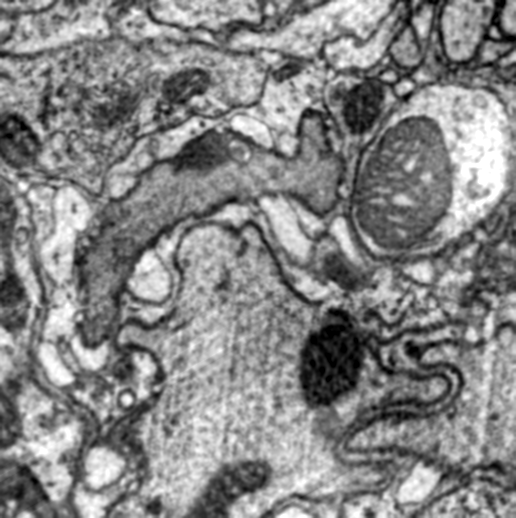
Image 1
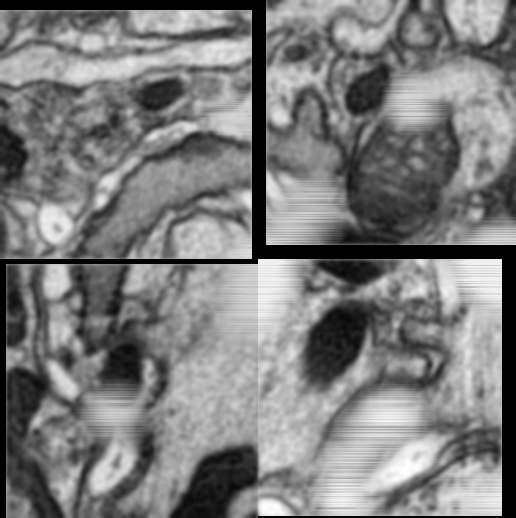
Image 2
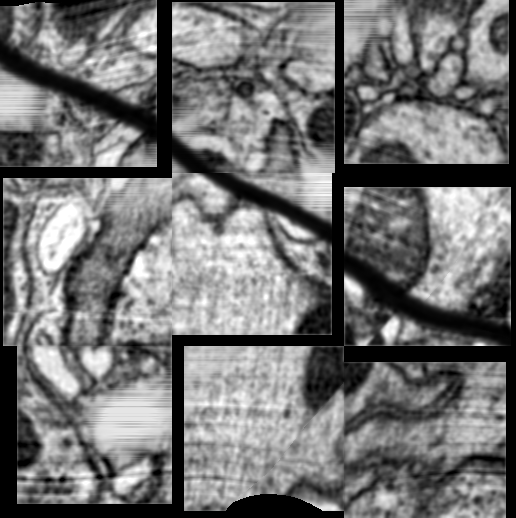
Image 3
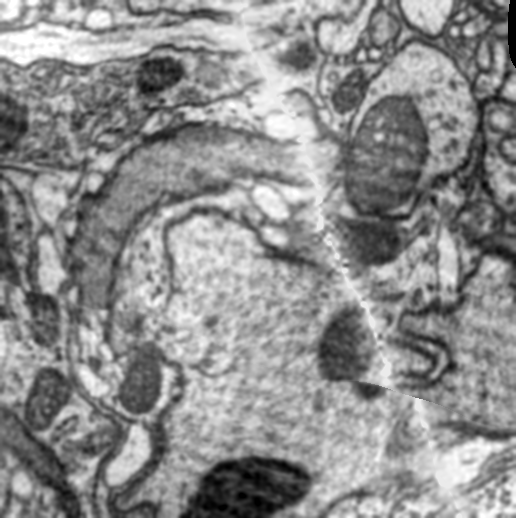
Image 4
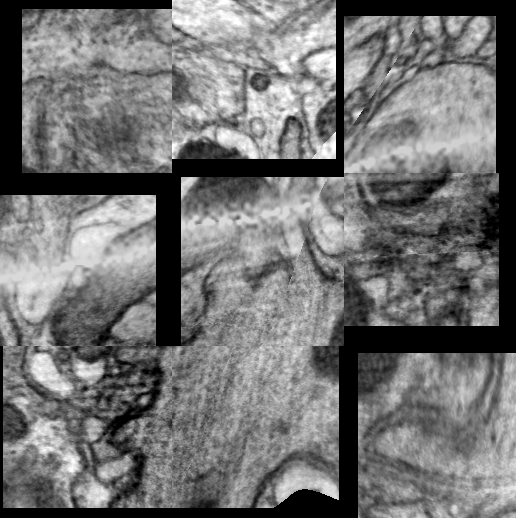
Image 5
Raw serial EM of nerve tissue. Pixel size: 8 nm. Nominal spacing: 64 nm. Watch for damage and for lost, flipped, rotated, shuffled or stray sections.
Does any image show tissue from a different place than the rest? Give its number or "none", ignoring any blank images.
none

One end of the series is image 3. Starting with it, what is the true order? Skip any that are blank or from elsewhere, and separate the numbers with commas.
3, 5, 1, 2, 4

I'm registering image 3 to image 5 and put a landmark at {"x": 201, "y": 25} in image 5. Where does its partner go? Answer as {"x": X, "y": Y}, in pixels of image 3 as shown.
{"x": 200, "y": 51}

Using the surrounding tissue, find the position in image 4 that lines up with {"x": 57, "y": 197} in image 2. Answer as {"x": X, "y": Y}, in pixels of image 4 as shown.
{"x": 52, "y": 171}

